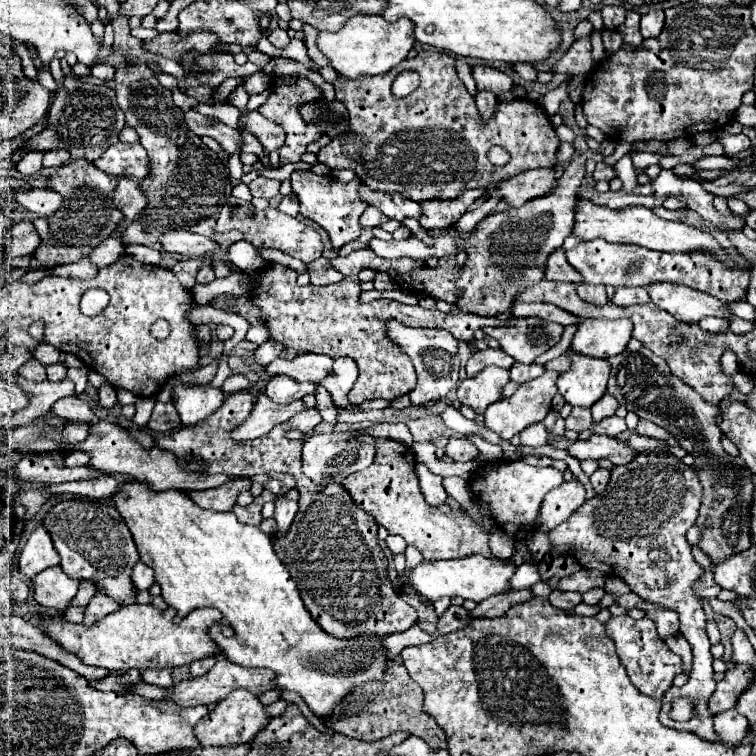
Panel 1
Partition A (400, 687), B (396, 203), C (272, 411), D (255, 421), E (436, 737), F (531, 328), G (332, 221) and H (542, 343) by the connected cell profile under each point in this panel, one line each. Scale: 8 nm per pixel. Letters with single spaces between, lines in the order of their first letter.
A E
B
C D
F H
G

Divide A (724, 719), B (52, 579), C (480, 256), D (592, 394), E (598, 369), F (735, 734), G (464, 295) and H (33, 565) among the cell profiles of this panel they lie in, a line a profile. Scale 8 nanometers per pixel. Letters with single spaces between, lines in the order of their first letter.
A F
B
C G
D E
H

